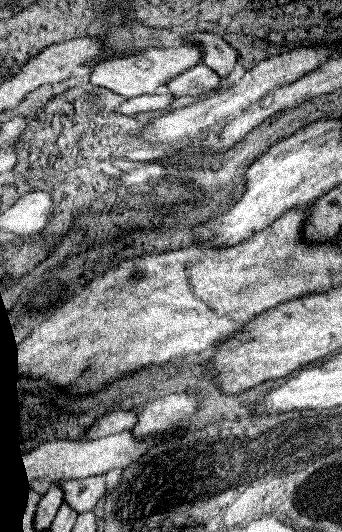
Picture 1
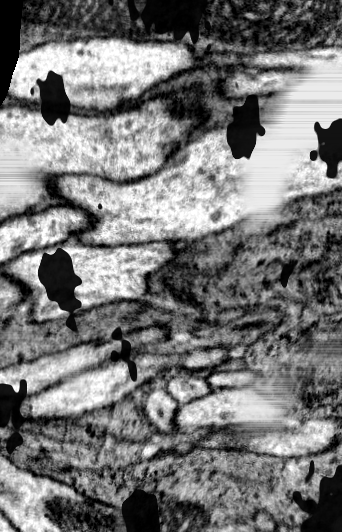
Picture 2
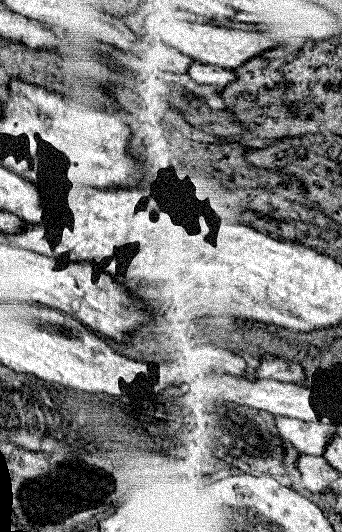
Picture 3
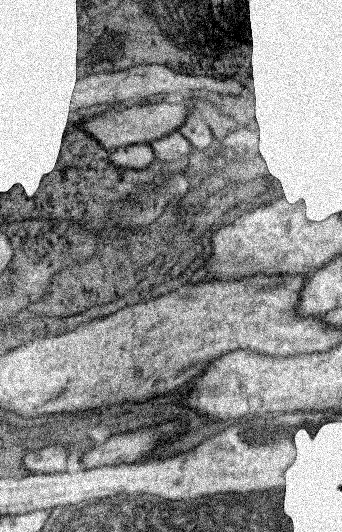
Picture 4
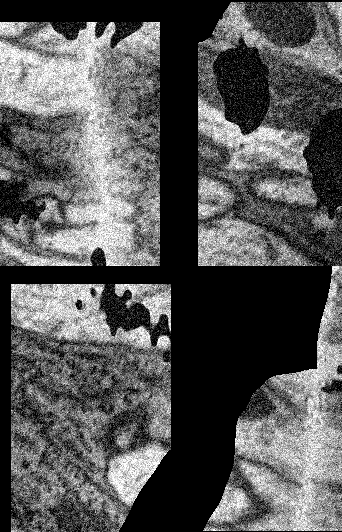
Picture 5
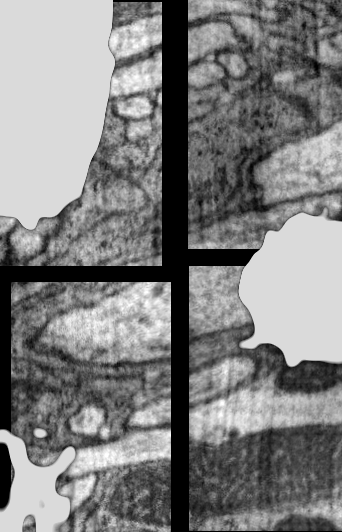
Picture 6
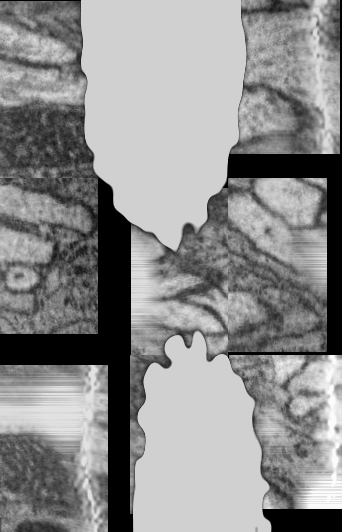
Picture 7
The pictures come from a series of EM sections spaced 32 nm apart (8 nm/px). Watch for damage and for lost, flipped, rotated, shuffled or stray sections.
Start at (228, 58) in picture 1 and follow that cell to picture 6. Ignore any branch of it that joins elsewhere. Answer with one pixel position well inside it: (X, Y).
(237, 65)

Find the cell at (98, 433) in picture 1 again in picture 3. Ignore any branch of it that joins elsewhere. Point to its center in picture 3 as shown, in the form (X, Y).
(277, 369)

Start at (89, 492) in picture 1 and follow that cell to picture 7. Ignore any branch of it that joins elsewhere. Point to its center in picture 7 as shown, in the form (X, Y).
(192, 319)

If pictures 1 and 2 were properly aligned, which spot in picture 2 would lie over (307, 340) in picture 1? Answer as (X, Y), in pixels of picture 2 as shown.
(131, 133)

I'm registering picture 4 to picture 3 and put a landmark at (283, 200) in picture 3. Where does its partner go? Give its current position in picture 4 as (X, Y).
(57, 294)

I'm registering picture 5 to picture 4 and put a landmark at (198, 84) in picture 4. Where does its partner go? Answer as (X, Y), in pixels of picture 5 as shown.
(24, 255)

